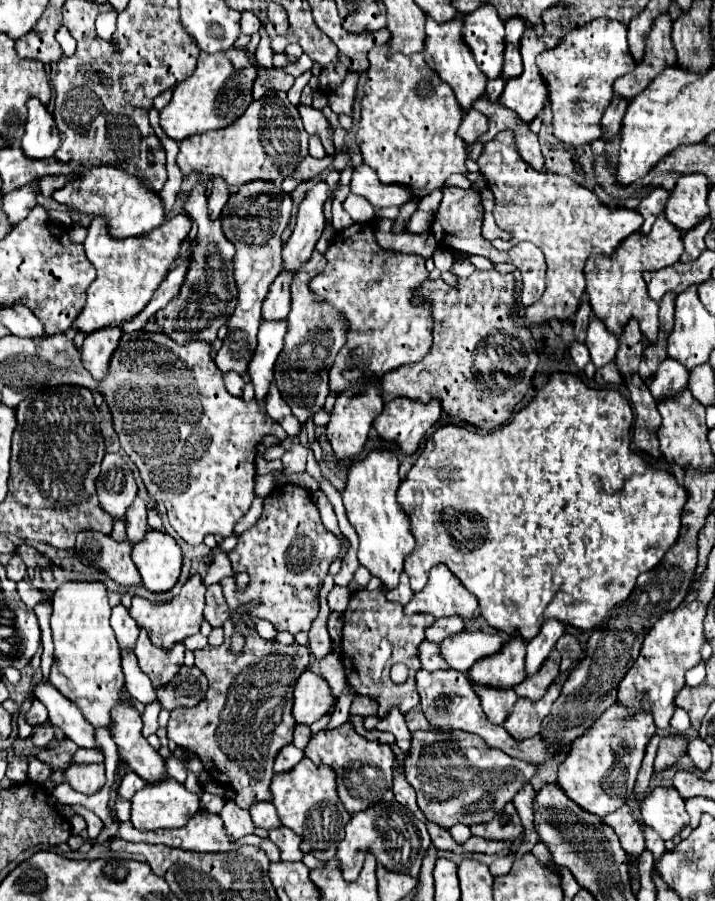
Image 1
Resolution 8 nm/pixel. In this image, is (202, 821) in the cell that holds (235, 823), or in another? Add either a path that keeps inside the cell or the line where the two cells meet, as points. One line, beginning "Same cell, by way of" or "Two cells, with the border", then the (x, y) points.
Two cells, with the border (219, 814), (222, 817), (223, 823), (225, 824), (226, 832), (230, 840), (236, 841), (240, 838), (246, 837), (247, 835), (253, 834), (255, 826)

